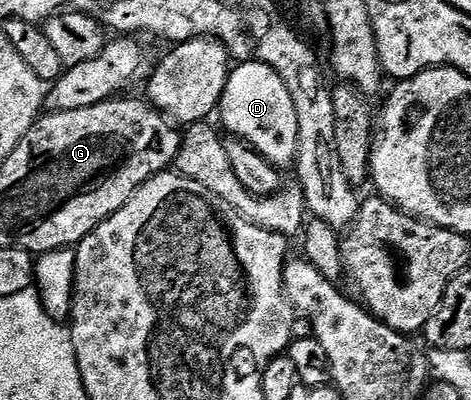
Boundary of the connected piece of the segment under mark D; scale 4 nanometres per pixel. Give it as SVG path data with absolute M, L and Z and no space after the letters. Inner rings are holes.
M243 61L236 67L228 74L219 97L217 115L223 118L222 130L227 130L228 136L251 144L254 151L280 169L286 168L286 163L294 164L298 153L297 114L281 77L269 69L269 65L258 61Z

